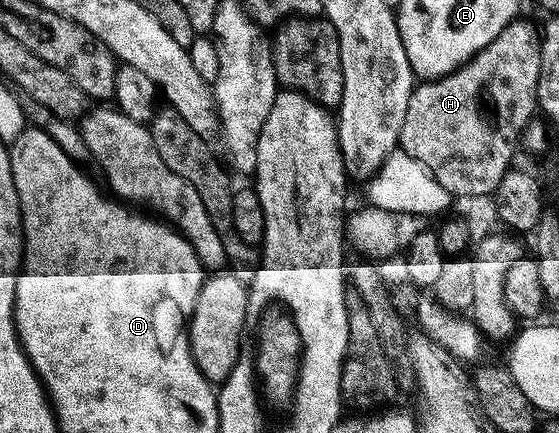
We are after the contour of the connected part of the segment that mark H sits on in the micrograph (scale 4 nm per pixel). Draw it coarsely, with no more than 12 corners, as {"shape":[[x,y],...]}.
{"shape":[[512,20],[418,83],[400,151],[454,197],[503,182],[538,111],[541,32]]}

